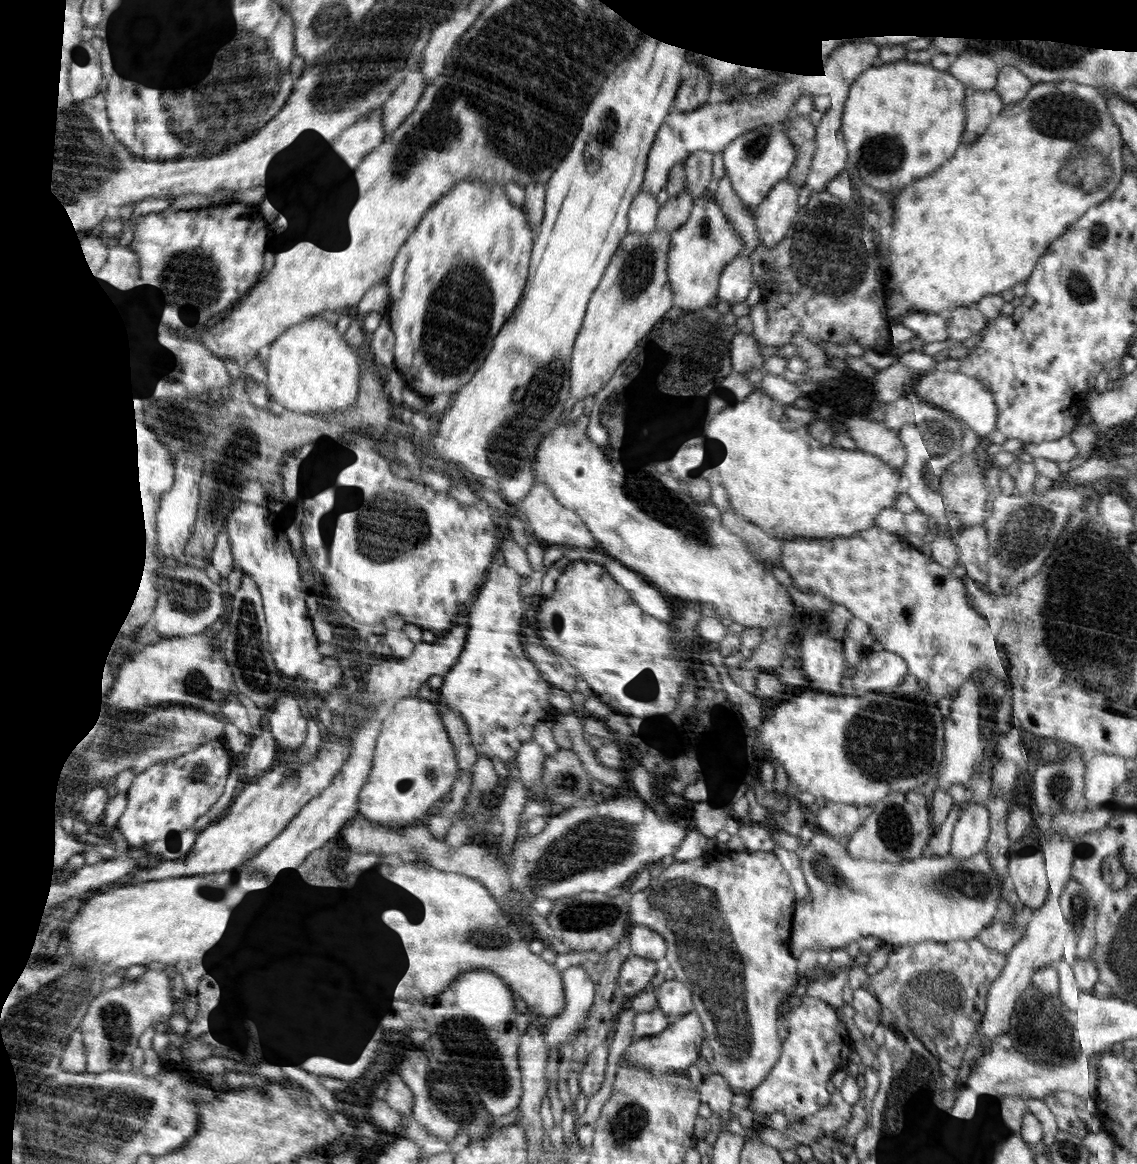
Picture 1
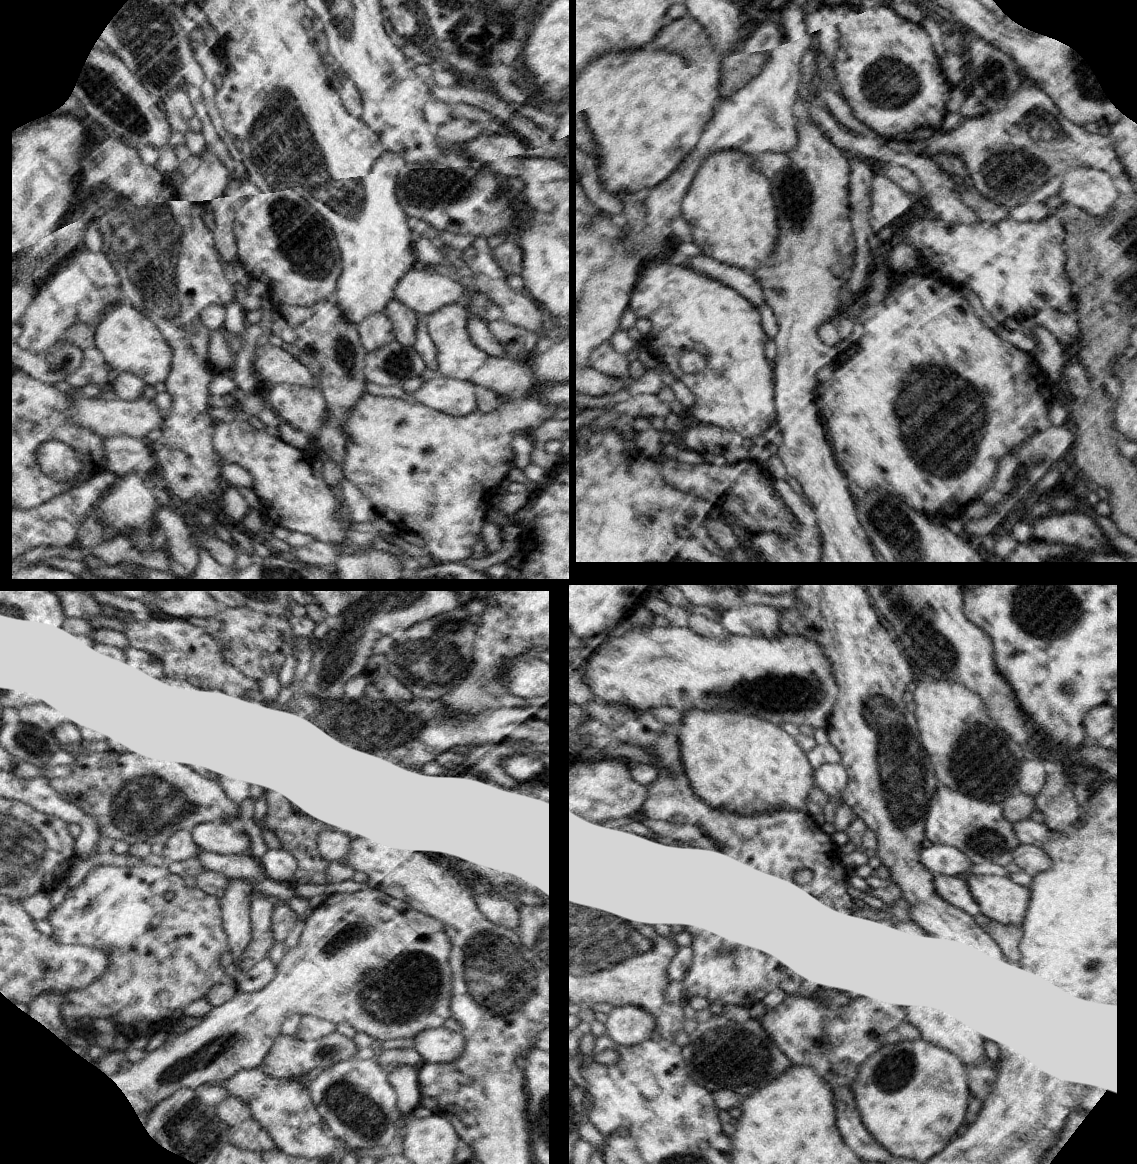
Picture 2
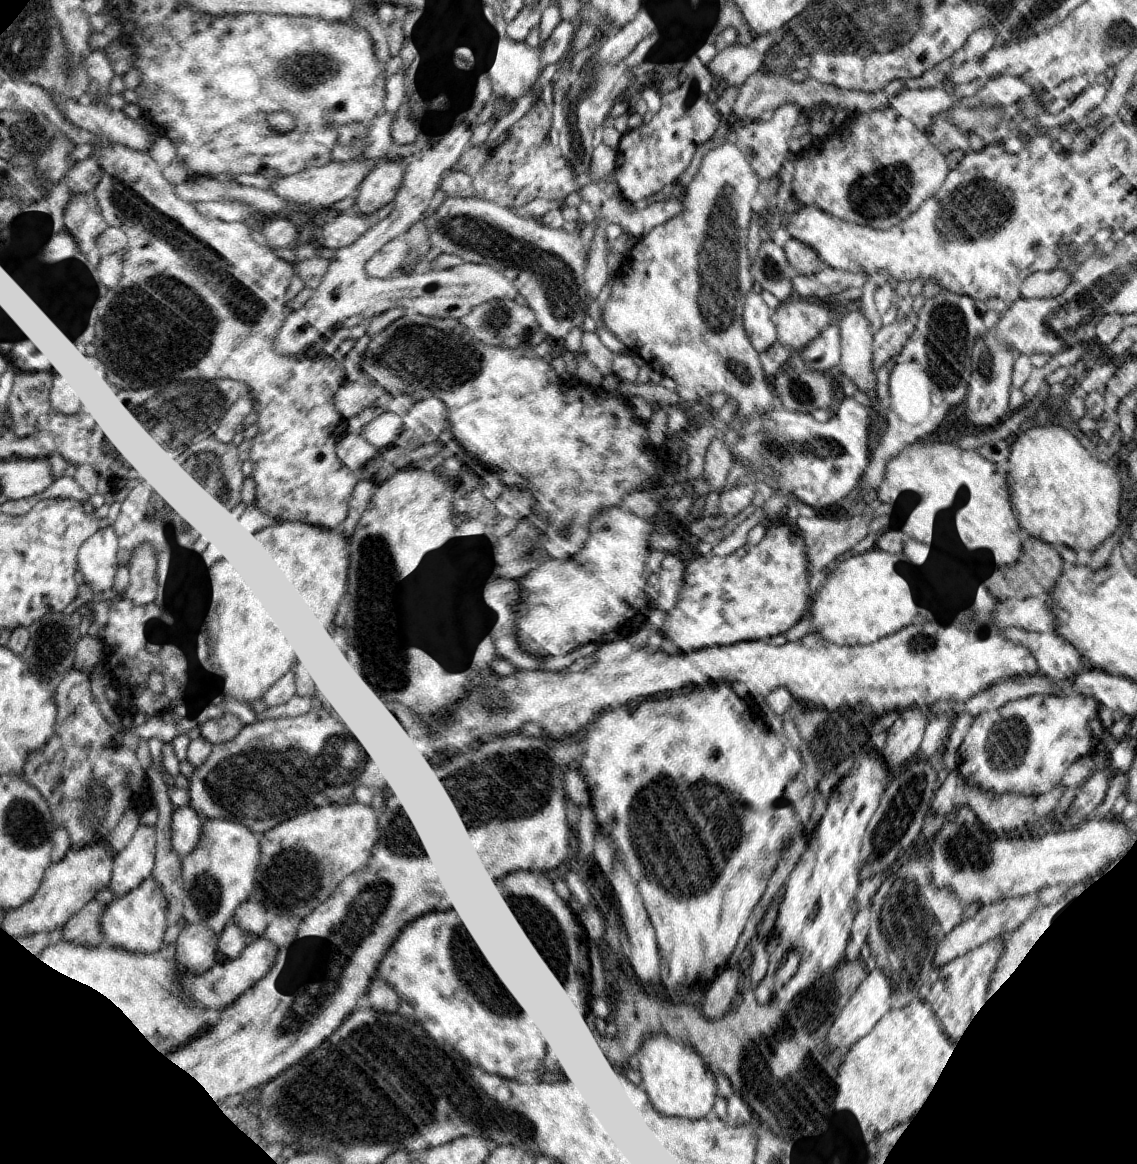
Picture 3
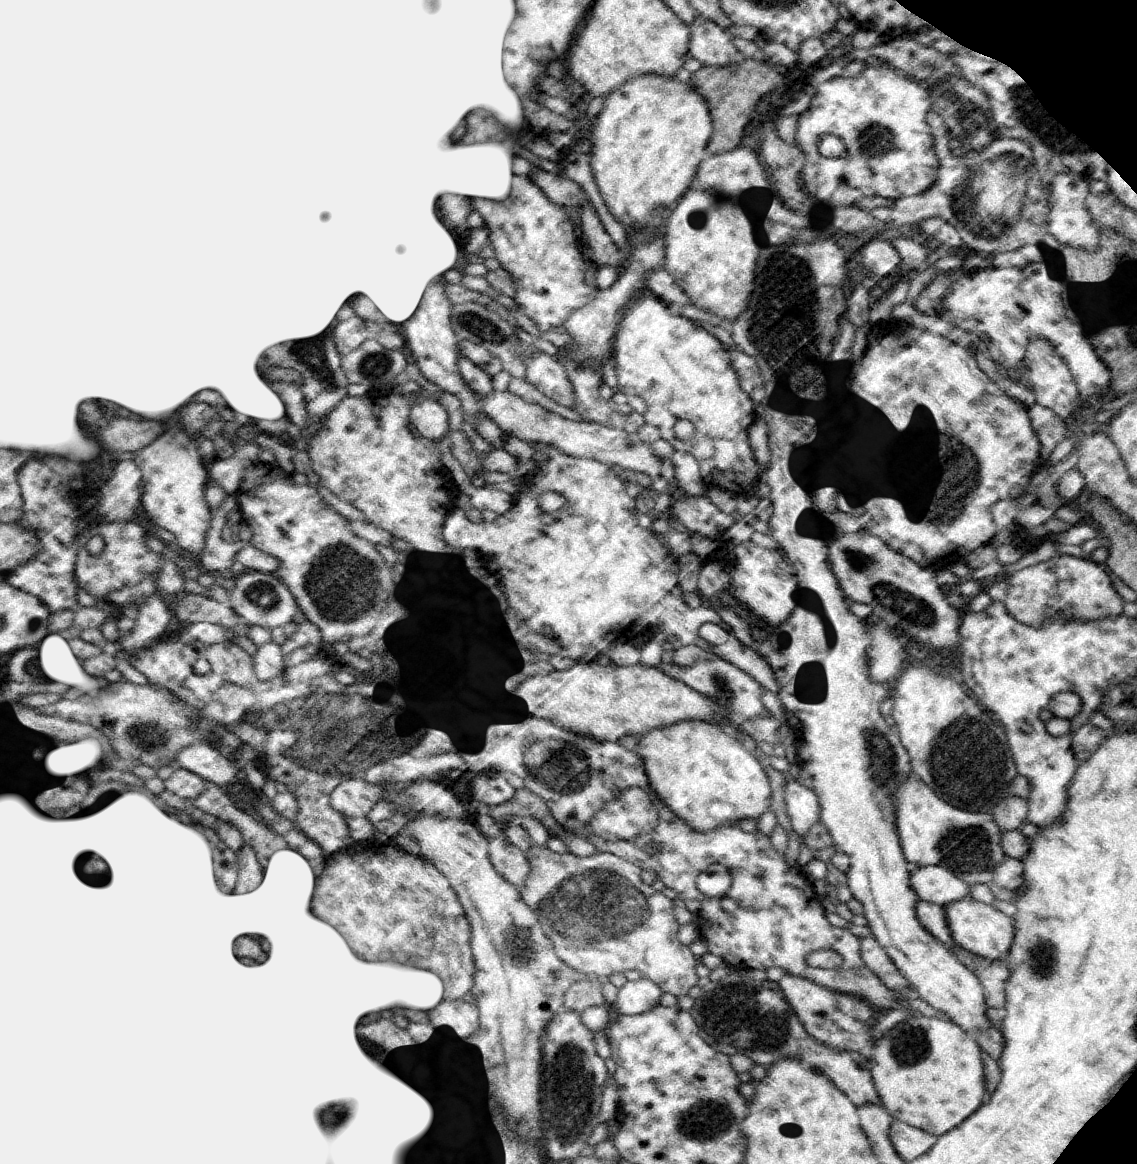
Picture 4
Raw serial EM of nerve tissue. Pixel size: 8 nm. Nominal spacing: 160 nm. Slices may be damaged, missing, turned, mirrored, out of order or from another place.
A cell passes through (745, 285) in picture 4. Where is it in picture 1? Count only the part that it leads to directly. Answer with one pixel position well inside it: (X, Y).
(413, 765)

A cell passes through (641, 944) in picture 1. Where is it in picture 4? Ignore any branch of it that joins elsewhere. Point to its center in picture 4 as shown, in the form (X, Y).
(430, 419)

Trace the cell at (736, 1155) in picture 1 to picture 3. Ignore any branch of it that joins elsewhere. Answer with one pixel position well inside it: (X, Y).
(764, 143)

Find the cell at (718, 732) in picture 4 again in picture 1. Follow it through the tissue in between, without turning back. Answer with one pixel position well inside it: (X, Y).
(773, 486)

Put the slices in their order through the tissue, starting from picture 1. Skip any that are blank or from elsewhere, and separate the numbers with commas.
1, 3, 2, 4

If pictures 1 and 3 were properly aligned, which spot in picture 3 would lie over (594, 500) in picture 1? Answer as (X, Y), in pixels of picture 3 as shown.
(437, 694)

